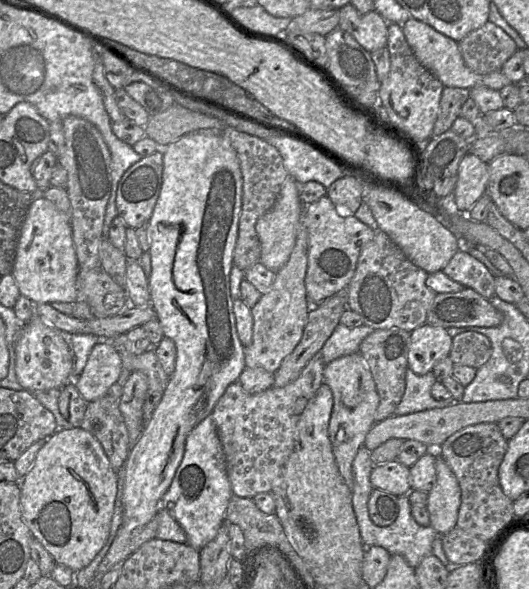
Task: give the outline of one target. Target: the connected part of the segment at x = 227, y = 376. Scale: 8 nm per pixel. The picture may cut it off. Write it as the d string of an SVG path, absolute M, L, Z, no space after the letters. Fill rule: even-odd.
M201 129L189 133L167 146L163 155L162 186L153 213L148 221L151 274L148 278L151 305L164 337L174 341L176 366L163 397L147 419L140 438L131 445L125 462L122 494L123 523L140 527L156 517L160 502L169 489L183 458L188 434L206 417L227 387L238 381L245 369L244 346L239 340L230 272L238 237L242 210L243 178L235 150L221 131Z

